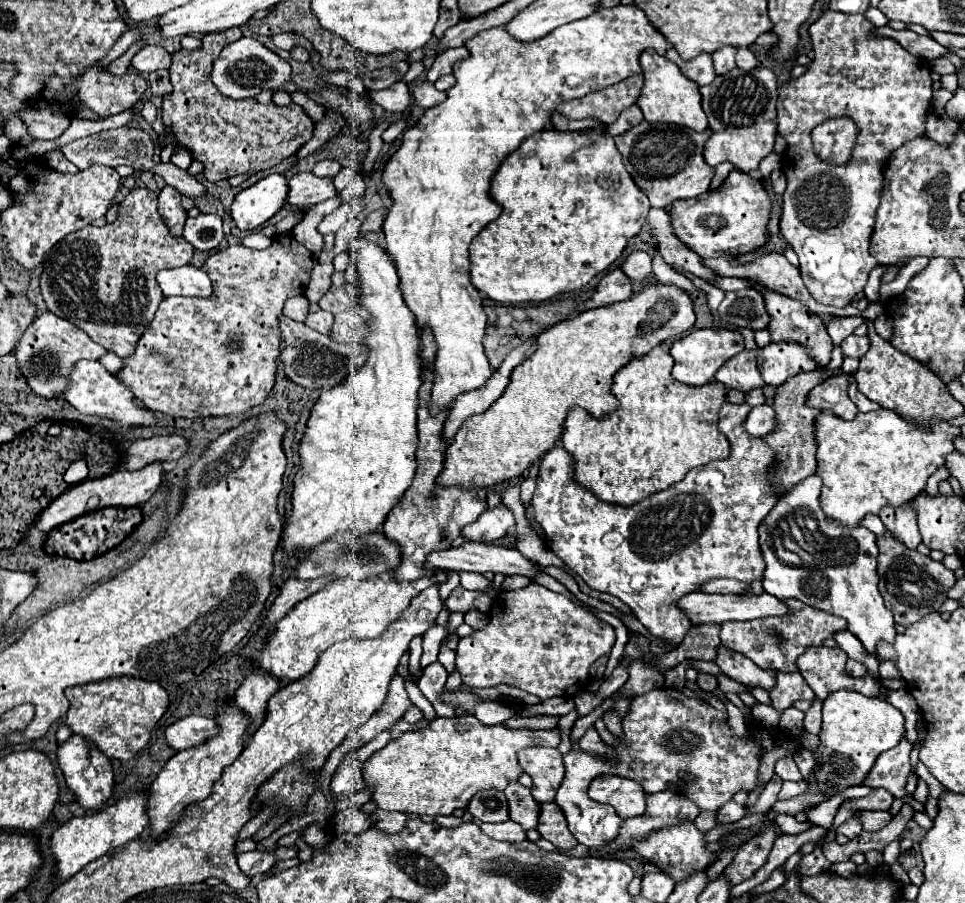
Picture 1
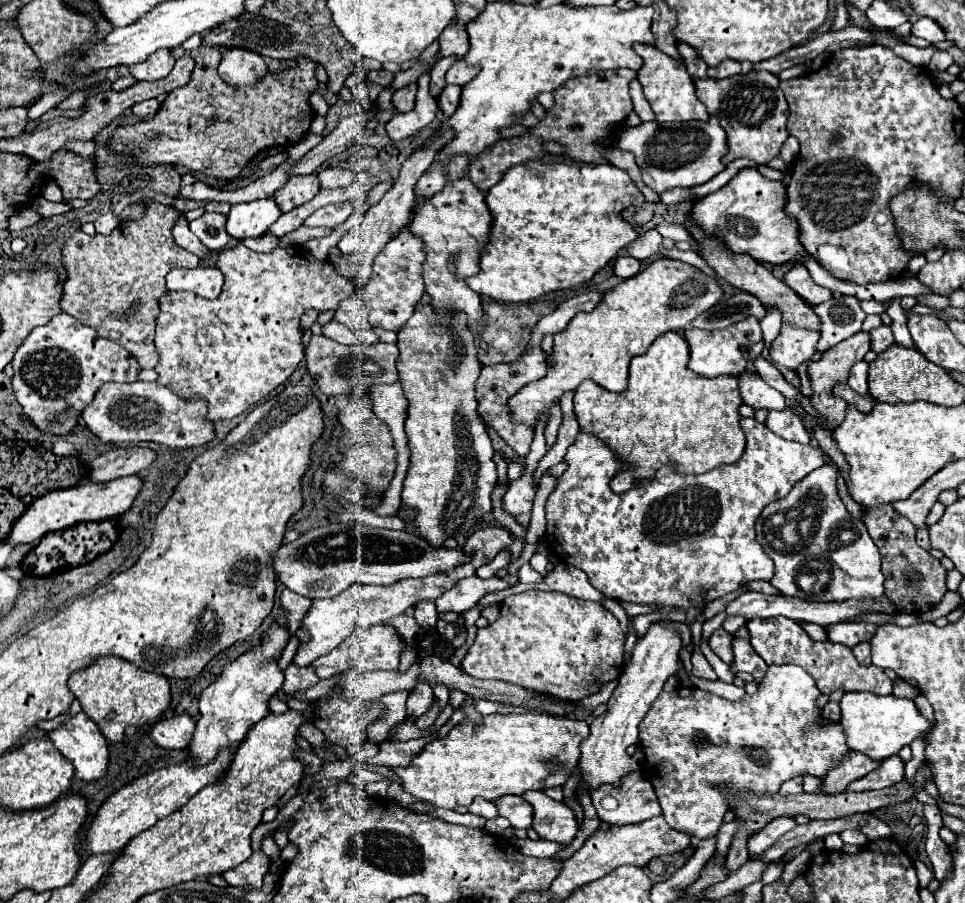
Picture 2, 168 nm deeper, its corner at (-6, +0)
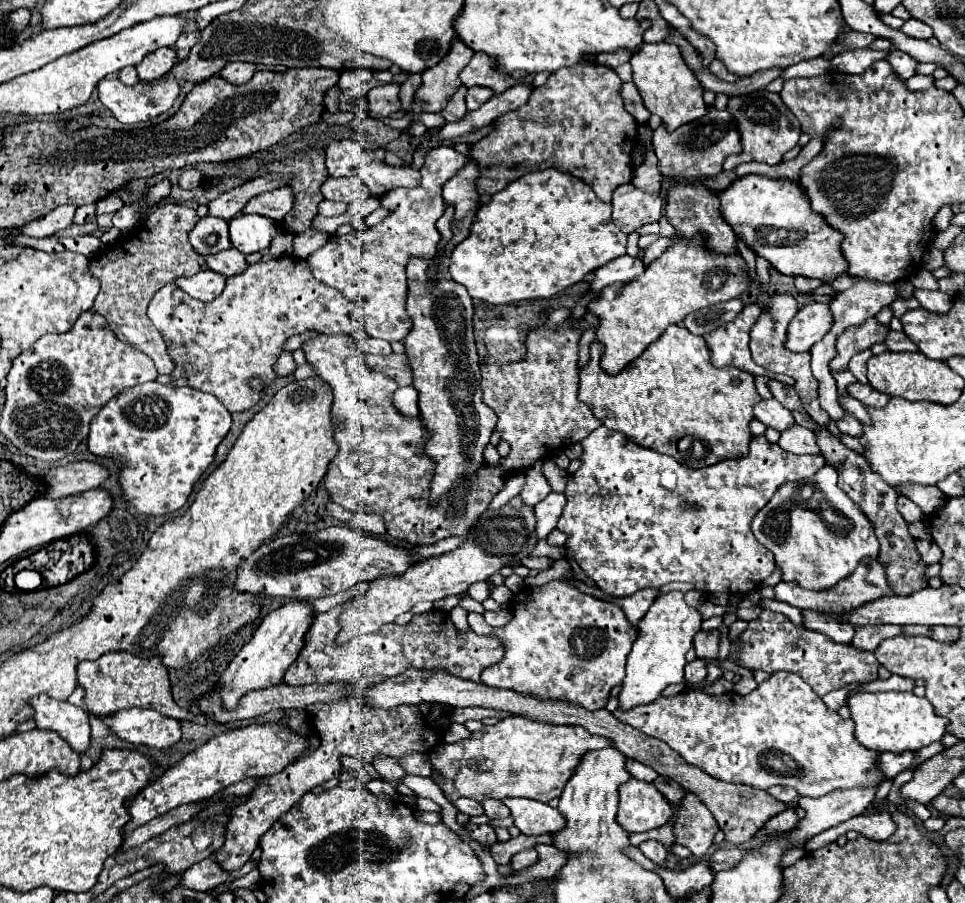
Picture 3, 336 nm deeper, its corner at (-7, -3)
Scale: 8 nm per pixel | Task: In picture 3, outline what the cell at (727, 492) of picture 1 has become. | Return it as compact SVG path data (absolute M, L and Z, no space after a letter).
M600 426L596 428L592 434L588 434L588 438L584 438L582 442L582 456L578 458L582 464L580 468L568 476L568 486L564 490L564 496L566 496L566 506L564 506L564 512L556 524L556 528L564 534L568 534L568 540L564 544L566 552L572 552L574 554L574 560L578 562L578 566L586 572L588 578L592 578L596 582L596 586L610 594L610 596L616 596L616 598L622 598L622 596L632 596L636 594L638 590L644 590L644 588L660 588L668 582L692 582L696 590L702 590L702 592L726 592L726 594L748 594L752 590L758 588L758 584L762 580L766 580L772 572L774 572L774 558L772 558L772 552L768 548L764 548L752 534L750 530L750 522L752 518L756 516L756 512L772 498L772 494L776 494L776 490L784 484L784 482L792 482L792 480L804 480L804 478L810 478L812 474L816 474L816 470L820 470L826 462L824 462L824 456L820 454L788 454L784 450L780 450L778 444L772 444L766 440L766 436L754 436L752 442L750 442L750 452L748 456L744 458L736 458L736 460L724 460L724 462L718 462L716 466L706 466L702 470L692 470L692 468L686 468L682 466L680 462L676 462L672 456L664 456L664 454L656 454L654 450L648 450L648 448L642 448L634 442L630 442L624 434L620 432L614 432L614 430L608 430L606 426Z

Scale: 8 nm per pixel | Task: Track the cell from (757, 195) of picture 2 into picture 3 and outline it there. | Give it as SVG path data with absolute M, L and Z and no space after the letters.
M758 174L736 178L720 192L720 214L752 252L766 258L782 274L830 282L846 272L848 264L840 252L844 236L810 210L808 196L798 182L770 180Z

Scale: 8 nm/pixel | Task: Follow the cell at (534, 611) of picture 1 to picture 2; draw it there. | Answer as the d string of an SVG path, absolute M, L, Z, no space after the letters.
M525 591L511 595L501 603L501 613L497 621L483 629L477 629L475 643L469 647L465 659L461 661L463 671L477 679L501 679L519 683L533 691L547 691L559 699L581 701L595 695L601 687L589 687L591 683L609 683L623 671L625 653L625 633L619 621L601 605L593 601L581 601L565 593L549 591Z

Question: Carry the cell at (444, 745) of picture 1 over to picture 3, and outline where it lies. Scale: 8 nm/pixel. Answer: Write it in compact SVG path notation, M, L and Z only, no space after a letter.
M506 716L494 726L482 726L482 730L472 732L466 740L436 746L430 752L432 780L442 788L448 802L456 802L458 798L472 798L476 802L484 802L488 798L504 800L510 796L550 802L552 798L560 798L582 754L606 746L612 746L608 738L592 736L582 726L552 726L546 722L532 722L522 716Z

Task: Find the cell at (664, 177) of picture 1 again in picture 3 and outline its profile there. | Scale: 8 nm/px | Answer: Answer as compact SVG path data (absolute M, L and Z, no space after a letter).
M714 106L708 110L706 116L668 132L664 126L654 130L652 138L656 156L658 156L658 170L662 176L674 180L694 180L694 178L712 178L722 172L722 162L730 154L740 154L740 136L736 132L736 122L728 114L728 110L716 110Z

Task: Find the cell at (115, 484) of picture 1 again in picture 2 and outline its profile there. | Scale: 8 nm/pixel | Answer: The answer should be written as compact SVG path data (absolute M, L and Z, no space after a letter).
M131 475L131 477L121 477L121 479L115 479L115 481L107 481L107 483L79 483L75 487L55 489L55 491L35 499L31 503L31 507L27 507L27 513L23 513L13 523L13 529L11 529L11 533L7 535L7 539L3 543L27 545L27 543L39 541L47 533L61 531L61 529L73 527L77 523L115 519L115 517L123 515L123 511L127 511L127 507L131 507L131 503L135 501L135 495L139 493L141 485L143 485L141 479L137 475Z

